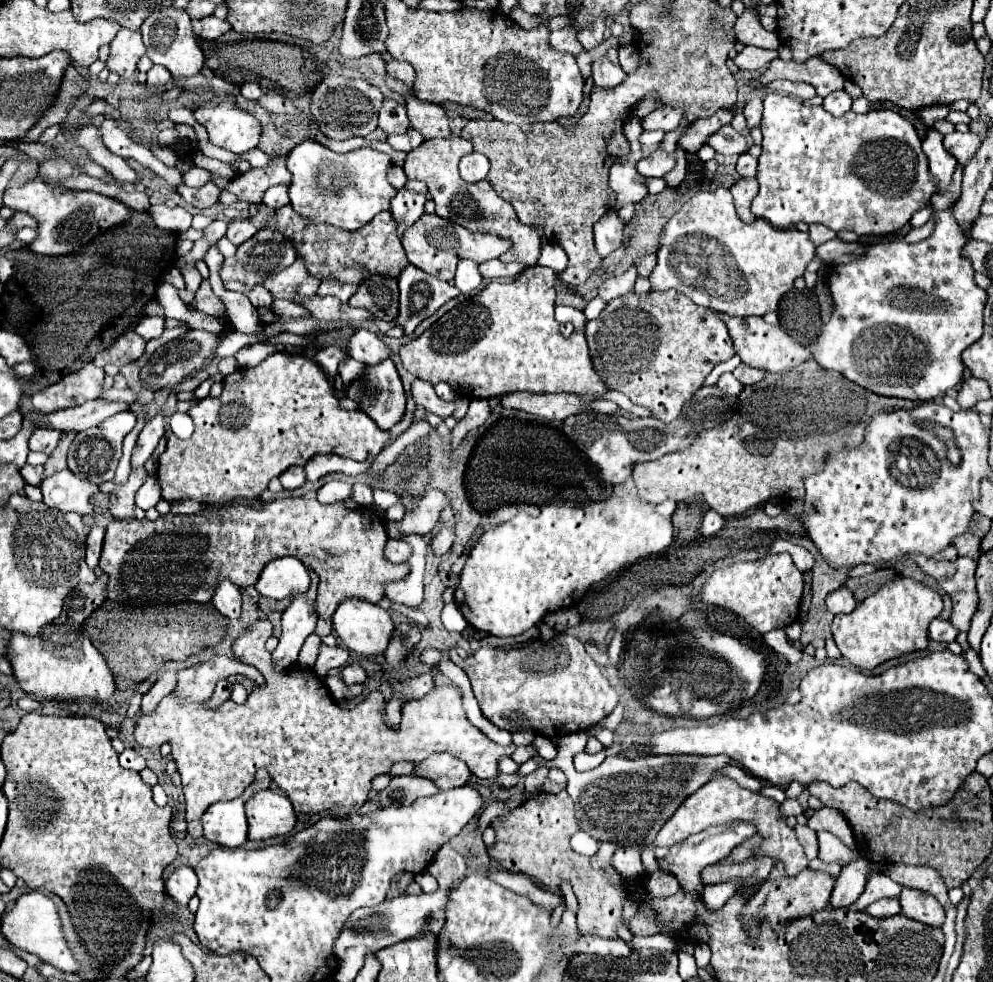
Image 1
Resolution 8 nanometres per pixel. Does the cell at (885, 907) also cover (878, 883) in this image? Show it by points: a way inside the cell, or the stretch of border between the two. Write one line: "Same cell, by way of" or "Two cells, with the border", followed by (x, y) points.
Two cells, with the border (865, 911), (867, 909), (867, 906), (870, 906), (873, 902), (876, 902), (881, 898), (898, 898)

